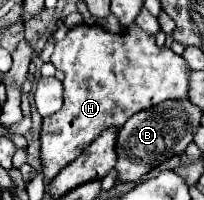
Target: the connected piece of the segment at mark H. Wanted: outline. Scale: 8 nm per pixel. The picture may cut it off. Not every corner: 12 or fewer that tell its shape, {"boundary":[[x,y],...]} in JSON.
{"boundary":[[136,23],[54,45],[62,109],[42,119],[42,177],[102,131],[188,97],[186,63]]}

